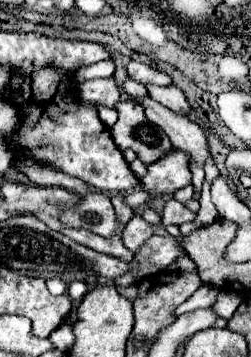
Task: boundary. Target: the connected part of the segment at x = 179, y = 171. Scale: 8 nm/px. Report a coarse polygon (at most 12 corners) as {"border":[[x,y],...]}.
{"border":[[172,148],[148,166],[144,190],[174,194],[192,182],[190,156]]}

